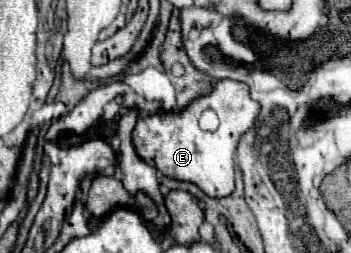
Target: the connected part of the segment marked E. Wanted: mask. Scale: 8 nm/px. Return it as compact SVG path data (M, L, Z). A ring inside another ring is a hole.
M217 80L213 90L195 98L179 112L157 112L137 120L133 130L133 146L141 160L153 164L161 174L197 184L213 198L229 196L233 192L233 152L239 138L253 126L259 114L259 104L251 100L249 86L235 80ZM205 110L215 110L219 128L215 132L201 130L199 116Z

